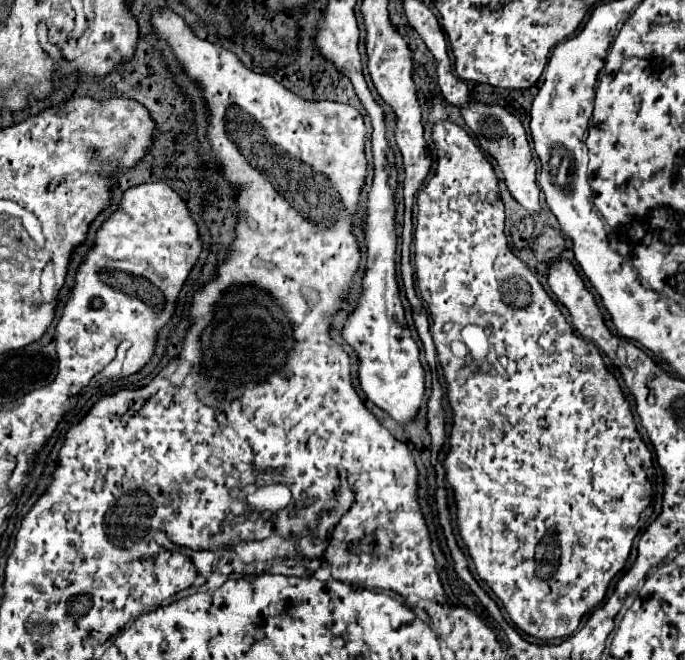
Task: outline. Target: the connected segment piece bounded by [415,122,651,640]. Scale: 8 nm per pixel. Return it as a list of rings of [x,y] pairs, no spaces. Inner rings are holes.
[[[437,122],[433,126],[433,140],[437,146],[437,170],[435,176],[423,186],[417,194],[417,223],[415,225],[415,274],[421,298],[429,304],[431,312],[431,334],[437,346],[439,362],[447,380],[447,396],[453,408],[453,428],[449,440],[449,454],[445,458],[445,476],[451,488],[455,490],[457,500],[457,526],[461,538],[465,540],[469,554],[473,558],[475,570],[481,580],[485,580],[495,596],[503,602],[511,620],[525,632],[539,640],[555,640],[571,636],[581,618],[595,610],[597,604],[603,602],[609,582],[625,568],[629,560],[629,552],[633,540],[645,520],[651,516],[651,482],[643,470],[643,464],[651,464],[651,450],[641,440],[633,414],[629,410],[629,402],[625,400],[619,382],[605,368],[603,358],[593,342],[577,336],[575,330],[567,324],[565,316],[557,308],[557,304],[543,290],[535,274],[515,256],[511,254],[505,238],[505,208],[497,188],[497,176],[489,164],[489,160],[475,146],[471,136],[453,122]],[[467,325],[477,325],[484,329],[490,351],[481,370],[471,370],[471,354],[462,339],[462,329]]]

